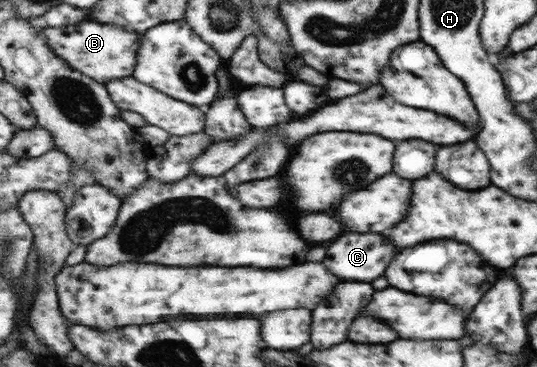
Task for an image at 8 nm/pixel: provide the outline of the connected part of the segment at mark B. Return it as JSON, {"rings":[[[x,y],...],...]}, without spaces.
{"rings":[[[88,19],[76,25],[56,28],[47,26],[42,28],[41,32],[46,36],[49,46],[58,57],[70,63],[74,70],[100,83],[107,84],[110,80],[131,77],[136,71],[137,51],[143,38],[143,32]]]}

